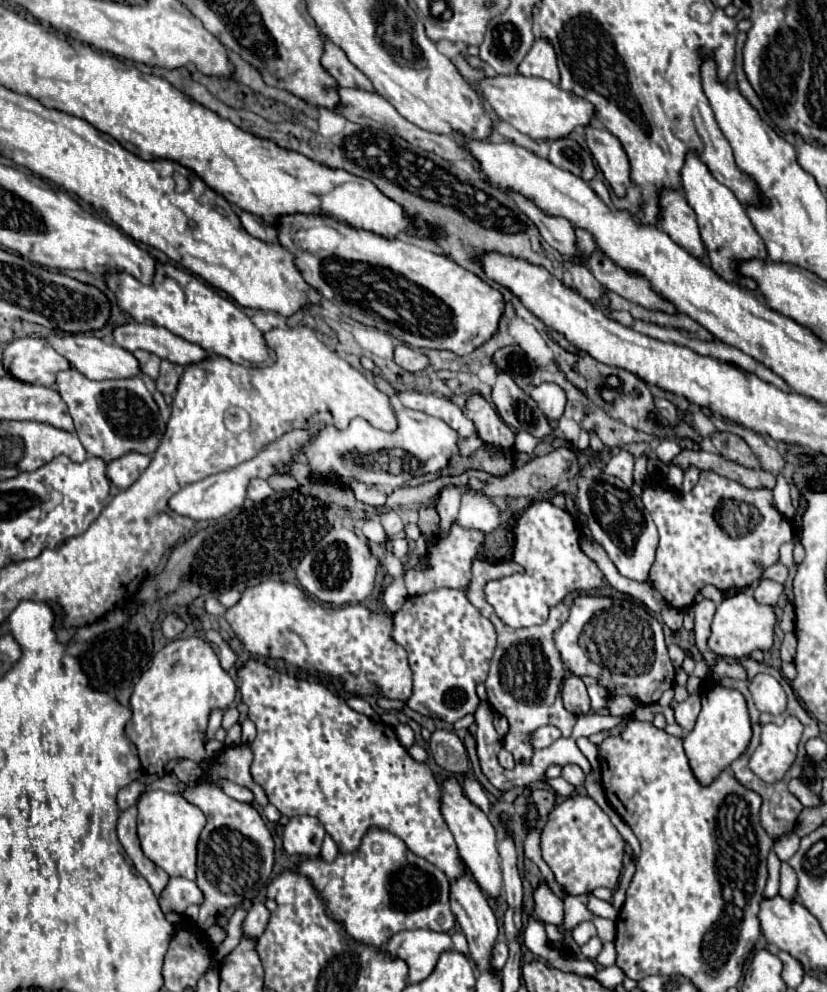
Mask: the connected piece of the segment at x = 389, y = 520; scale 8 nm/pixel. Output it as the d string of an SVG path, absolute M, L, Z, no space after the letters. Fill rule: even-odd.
M384 511L384 513L380 513L380 515L378 515L378 521L382 523L382 527L386 529L386 533L388 533L390 537L394 537L394 539L404 537L404 523L402 523L402 519L398 517L396 511Z

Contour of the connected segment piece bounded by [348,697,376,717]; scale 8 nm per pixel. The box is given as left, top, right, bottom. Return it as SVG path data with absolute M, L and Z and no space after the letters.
M350 697L350 699L348 699L348 705L350 705L354 711L364 713L366 717L374 717L374 715L376 715L374 709L370 707L370 703L366 703L362 697Z

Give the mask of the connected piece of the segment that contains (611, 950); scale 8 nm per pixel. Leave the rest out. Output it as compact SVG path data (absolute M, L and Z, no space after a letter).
M604 943L604 949L602 953L596 957L596 961L602 965L602 967L610 967L616 963L616 947L614 943Z

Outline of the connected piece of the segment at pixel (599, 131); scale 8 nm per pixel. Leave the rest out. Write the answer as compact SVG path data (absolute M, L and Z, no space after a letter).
M594 123L584 127L584 135L588 149L600 171L604 173L606 181L618 197L624 197L630 183L630 163L620 141L612 133L608 133L608 129L594 127Z

